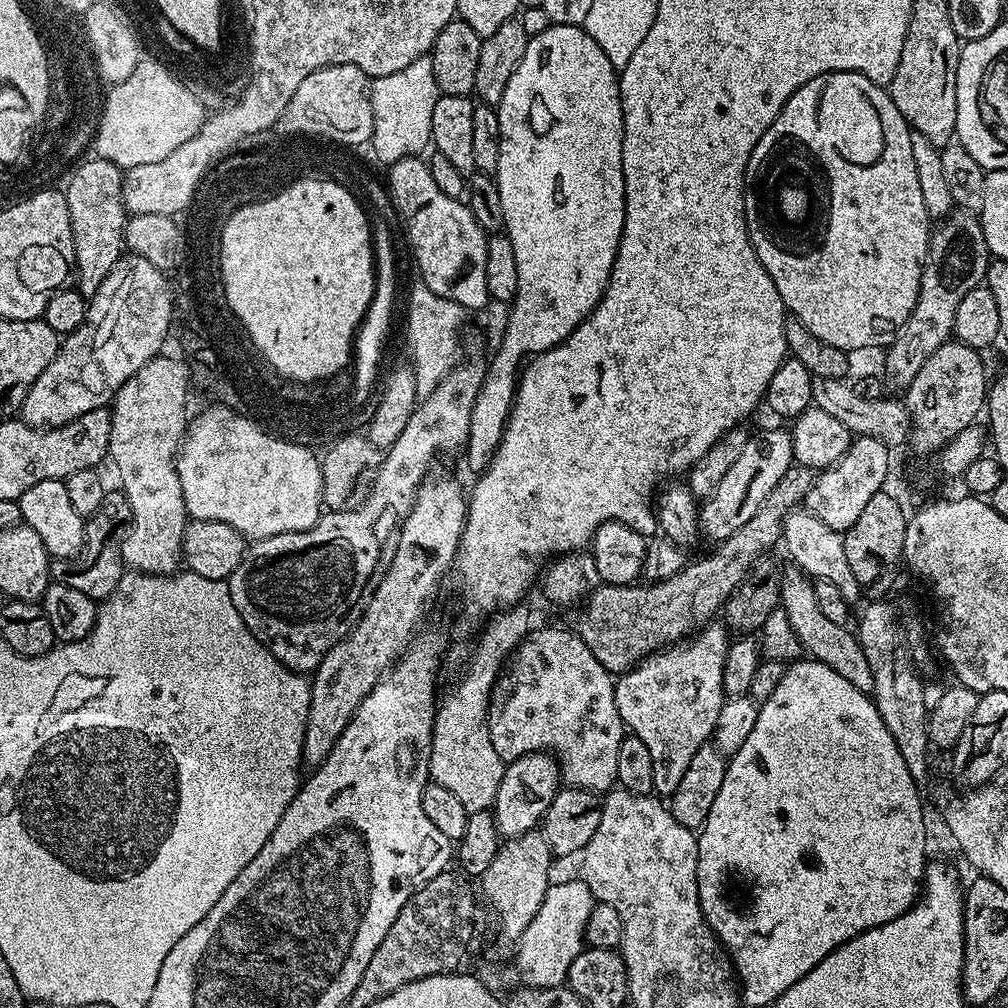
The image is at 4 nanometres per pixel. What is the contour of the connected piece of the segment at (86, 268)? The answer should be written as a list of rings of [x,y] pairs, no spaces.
[[[84,158],[67,177],[68,209],[70,210],[70,230],[74,234],[74,284],[80,292],[90,298],[102,286],[106,274],[115,266],[125,251],[124,226],[124,172],[114,162],[104,159]]]

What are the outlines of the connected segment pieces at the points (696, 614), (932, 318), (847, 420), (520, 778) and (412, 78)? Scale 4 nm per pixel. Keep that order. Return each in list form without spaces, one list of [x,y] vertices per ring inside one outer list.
[[[786,470],[788,480],[782,480],[774,490],[766,497],[766,502],[758,506],[758,514],[742,526],[730,538],[719,541],[718,548],[710,556],[693,562],[685,563],[678,574],[674,574],[666,580],[649,583],[649,588],[641,586],[625,586],[622,584],[601,583],[599,588],[595,588],[586,601],[586,609],[576,620],[574,631],[576,635],[590,646],[594,658],[602,662],[606,671],[613,674],[623,674],[629,672],[636,665],[642,663],[647,656],[653,652],[661,651],[673,644],[687,641],[697,630],[713,623],[717,619],[716,611],[723,609],[727,605],[729,598],[736,593],[737,588],[752,571],[752,565],[761,559],[763,548],[768,548],[771,544],[779,545],[784,538],[784,523],[791,512],[796,511],[805,503],[804,480],[792,480],[796,472]]]
[[[953,210],[933,227],[922,270],[918,302],[895,340],[886,348],[888,357],[884,360],[884,368],[888,371],[889,381],[897,380],[900,386],[908,385],[914,374],[922,370],[926,358],[934,354],[938,346],[953,339],[954,314],[962,298],[985,283],[989,263],[990,253],[977,213]]]
[[[815,378],[812,381],[812,403],[815,407],[826,410],[826,414],[831,414],[833,418],[838,418],[838,422],[842,422],[842,426],[846,426],[848,431],[856,436],[873,436],[888,445],[889,449],[896,450],[899,444],[907,445],[909,443],[912,435],[912,415],[909,414],[908,405],[903,399],[888,399],[871,400],[870,398],[862,398],[862,394],[858,394],[855,387],[847,379]]]
[[[535,752],[511,761],[498,782],[498,794],[494,805],[496,829],[501,837],[511,838],[533,831],[541,823],[550,802],[562,787],[562,773],[555,756],[547,752]]]
[[[431,55],[418,58],[406,66],[406,70],[398,70],[398,74],[377,76],[371,81],[368,93],[370,106],[374,110],[374,130],[370,141],[370,149],[384,166],[391,166],[407,156],[420,156],[423,148],[432,143],[432,127],[430,121],[434,118],[434,102],[442,95],[438,82],[434,82],[434,66]]]

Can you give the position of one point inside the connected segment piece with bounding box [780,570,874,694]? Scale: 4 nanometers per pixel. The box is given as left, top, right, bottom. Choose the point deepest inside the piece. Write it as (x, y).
(836, 645)

